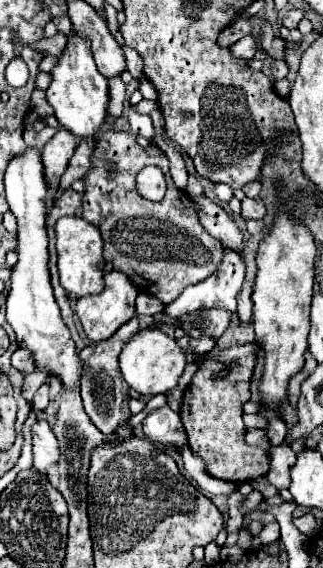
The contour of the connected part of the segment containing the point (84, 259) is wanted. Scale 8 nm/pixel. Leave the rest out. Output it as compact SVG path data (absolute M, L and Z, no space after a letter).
M64 216L56 222L56 252L58 252L58 274L62 288L82 298L86 294L102 292L102 276L104 276L104 256L102 256L102 236L96 226L86 222L80 216Z

